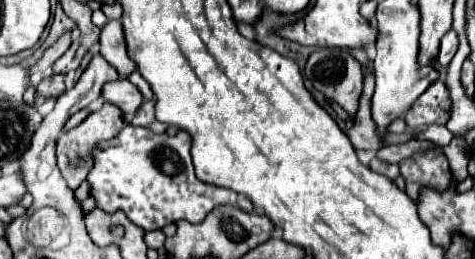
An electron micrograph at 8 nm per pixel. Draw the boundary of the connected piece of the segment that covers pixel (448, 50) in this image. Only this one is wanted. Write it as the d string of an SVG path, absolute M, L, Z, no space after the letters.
M450 29L444 37L442 37L442 45L440 45L440 55L438 55L438 63L442 67L448 67L450 59L454 57L454 53L458 51L458 33L454 29Z

